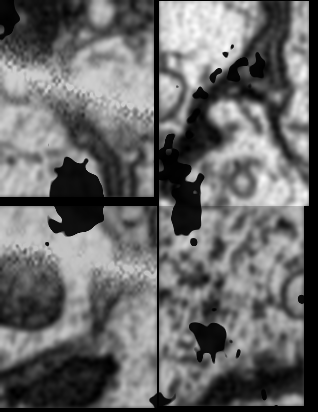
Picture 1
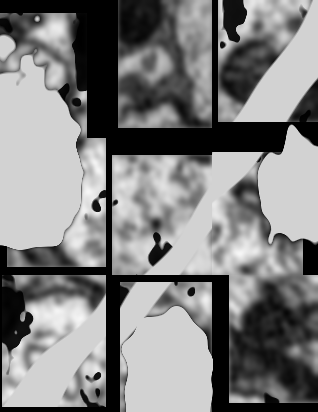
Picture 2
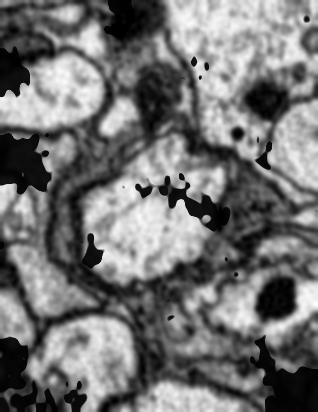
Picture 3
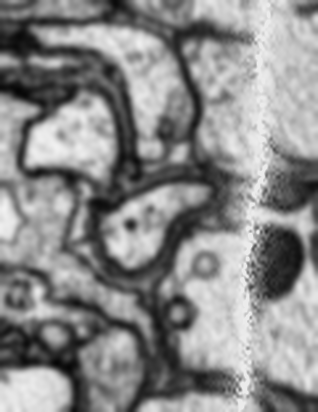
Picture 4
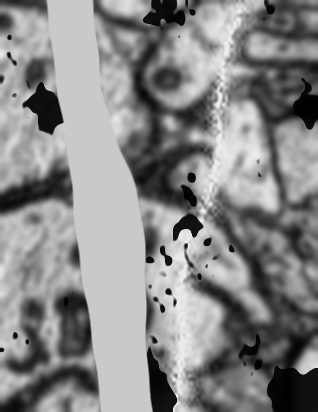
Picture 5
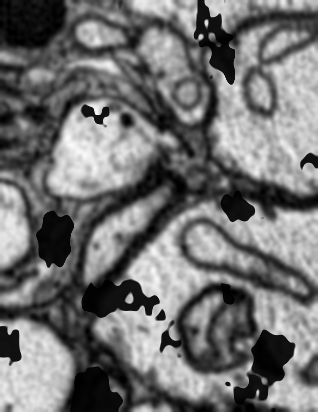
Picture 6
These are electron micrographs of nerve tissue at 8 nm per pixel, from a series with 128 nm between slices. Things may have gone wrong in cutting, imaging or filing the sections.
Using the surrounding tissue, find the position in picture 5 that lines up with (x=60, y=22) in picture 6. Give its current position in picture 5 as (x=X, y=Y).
(x=271, y=34)

